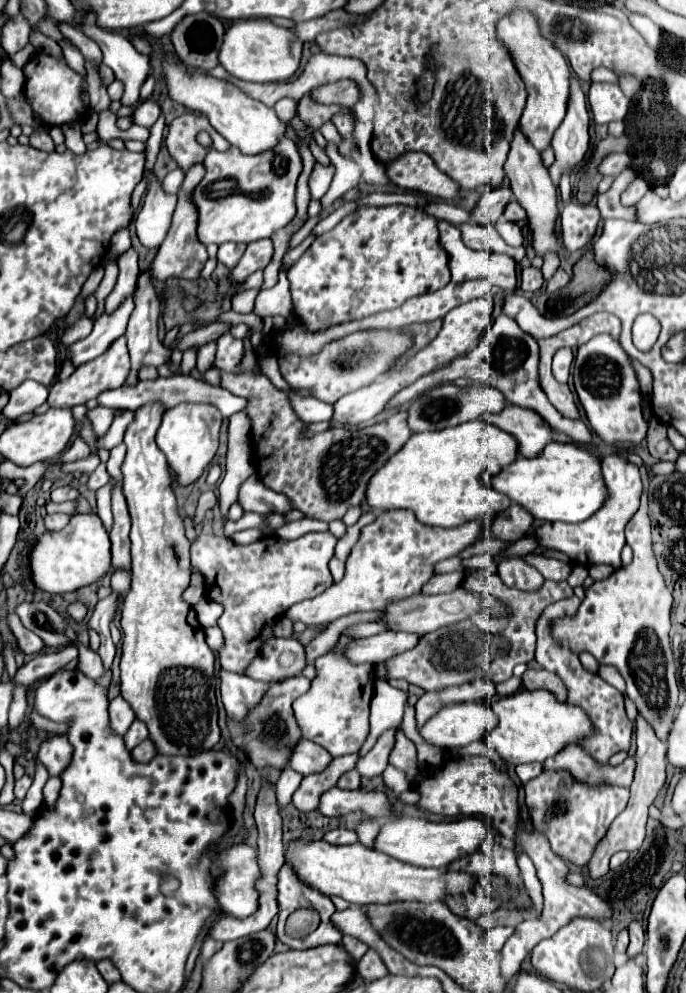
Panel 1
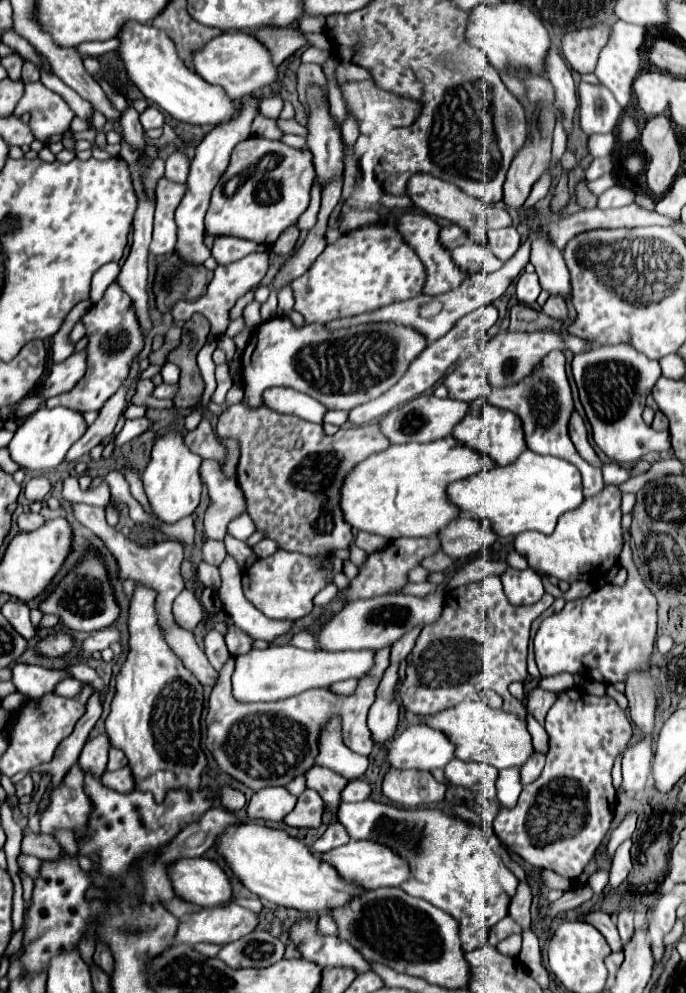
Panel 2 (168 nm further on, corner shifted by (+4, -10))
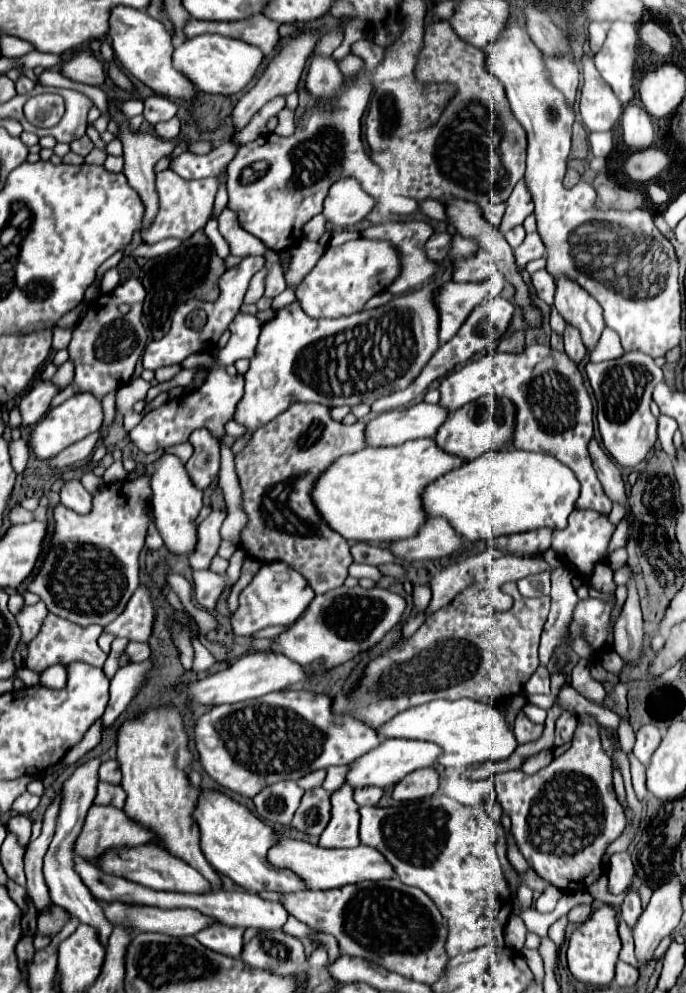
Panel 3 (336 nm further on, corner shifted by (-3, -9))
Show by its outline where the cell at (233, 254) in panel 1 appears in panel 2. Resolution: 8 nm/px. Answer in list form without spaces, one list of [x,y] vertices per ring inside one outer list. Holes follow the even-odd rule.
[[[220,237],[214,239],[214,247],[212,247],[212,257],[218,261],[218,265],[228,265],[232,261],[238,261],[242,257],[246,257],[248,253],[254,251],[264,251],[264,245],[246,241],[246,239],[236,239],[236,237]]]

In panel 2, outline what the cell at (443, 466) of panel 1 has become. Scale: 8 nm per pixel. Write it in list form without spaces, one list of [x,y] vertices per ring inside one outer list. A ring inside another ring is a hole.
[[[454,437],[434,443],[392,445],[382,453],[370,455],[354,467],[342,485],[342,511],[346,523],[358,531],[378,533],[386,539],[432,537],[452,523],[460,509],[448,499],[448,485],[494,467],[486,455],[464,447]]]

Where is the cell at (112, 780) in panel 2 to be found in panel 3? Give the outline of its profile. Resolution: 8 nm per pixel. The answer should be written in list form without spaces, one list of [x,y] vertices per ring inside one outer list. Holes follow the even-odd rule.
[[[99,782],[97,786],[97,794],[95,794],[95,802],[93,804],[109,804],[115,808],[123,808],[125,802],[125,792],[121,786],[111,786],[105,782]]]

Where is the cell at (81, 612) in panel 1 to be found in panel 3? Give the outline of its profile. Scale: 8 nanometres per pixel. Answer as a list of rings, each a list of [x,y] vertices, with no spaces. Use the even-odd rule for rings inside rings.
[[[37,602],[33,606],[27,606],[27,604],[23,606],[23,610],[15,616],[17,624],[21,628],[21,634],[23,634],[21,642],[29,644],[35,638],[35,634],[39,632],[41,622],[43,622],[45,616],[47,616],[47,608],[43,606],[43,602]]]

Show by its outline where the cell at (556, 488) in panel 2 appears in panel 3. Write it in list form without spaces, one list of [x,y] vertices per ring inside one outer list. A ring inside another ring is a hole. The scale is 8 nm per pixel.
[[[491,450],[471,462],[463,462],[463,466],[439,476],[431,486],[423,490],[423,508],[427,516],[445,518],[453,530],[469,542],[475,540],[491,540],[503,534],[527,532],[535,528],[553,528],[563,530],[567,526],[569,514],[575,510],[575,500],[579,498],[579,480],[567,466],[563,466],[557,458],[539,452],[523,452],[523,450]]]

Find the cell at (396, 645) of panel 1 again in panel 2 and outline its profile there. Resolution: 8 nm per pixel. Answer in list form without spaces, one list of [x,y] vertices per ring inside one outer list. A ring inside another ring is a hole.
[[[270,645],[268,649],[252,649],[236,657],[232,675],[232,695],[238,701],[282,701],[308,689],[328,687],[344,679],[358,679],[374,667],[376,651],[306,651],[292,645]]]

